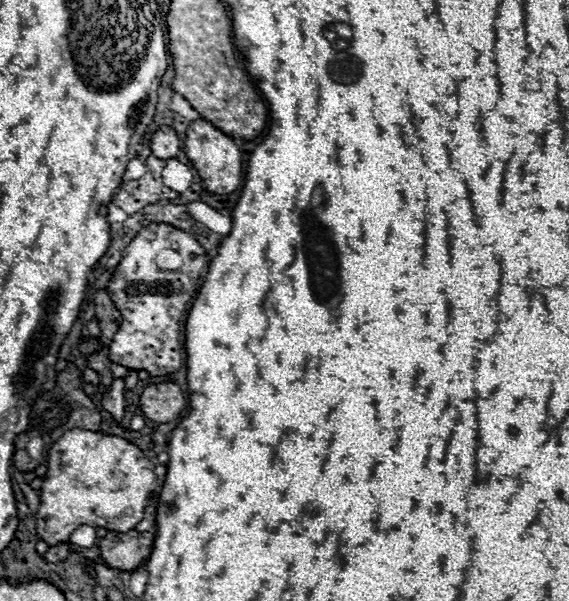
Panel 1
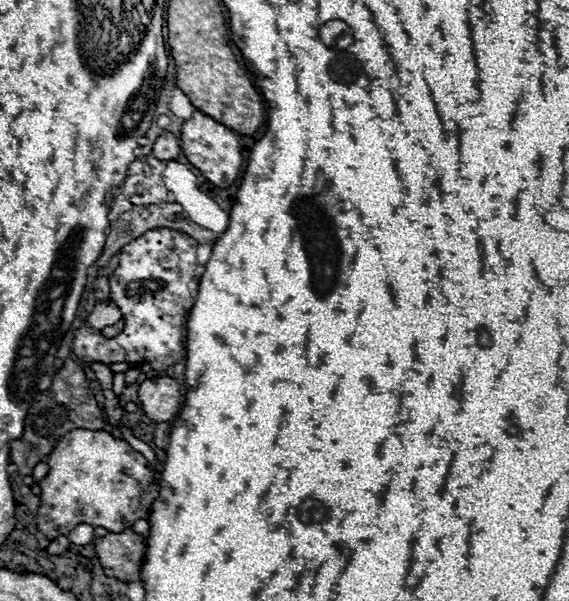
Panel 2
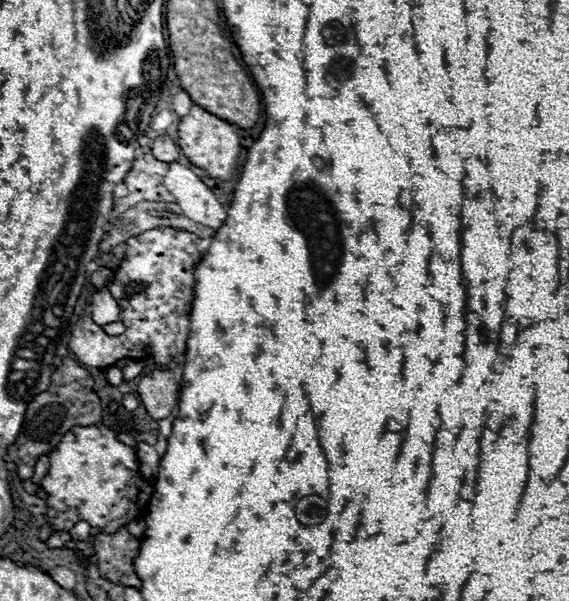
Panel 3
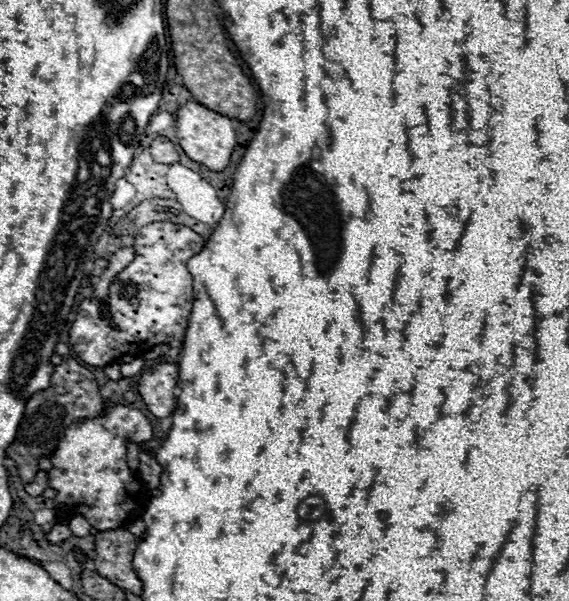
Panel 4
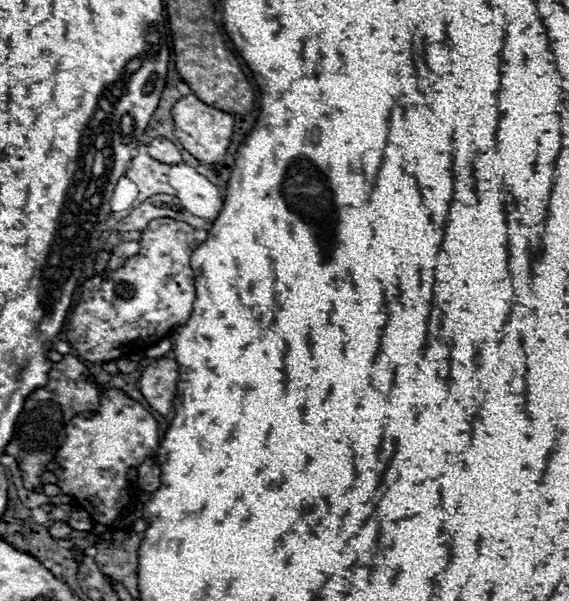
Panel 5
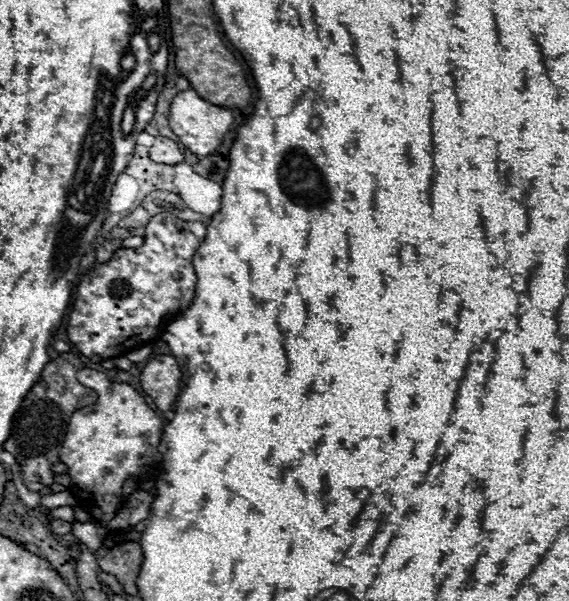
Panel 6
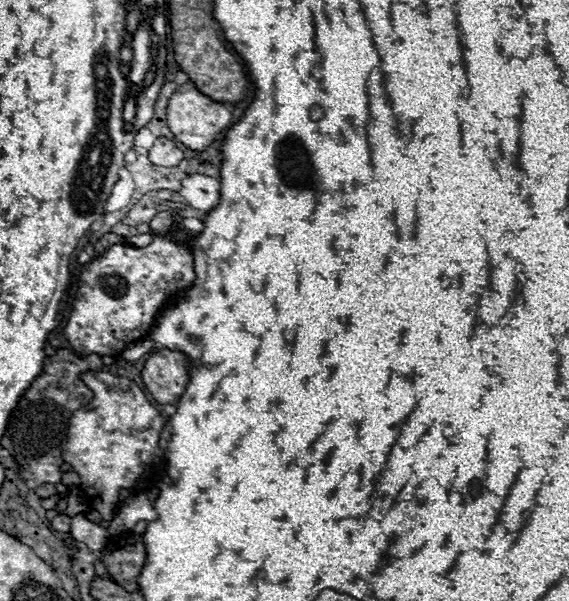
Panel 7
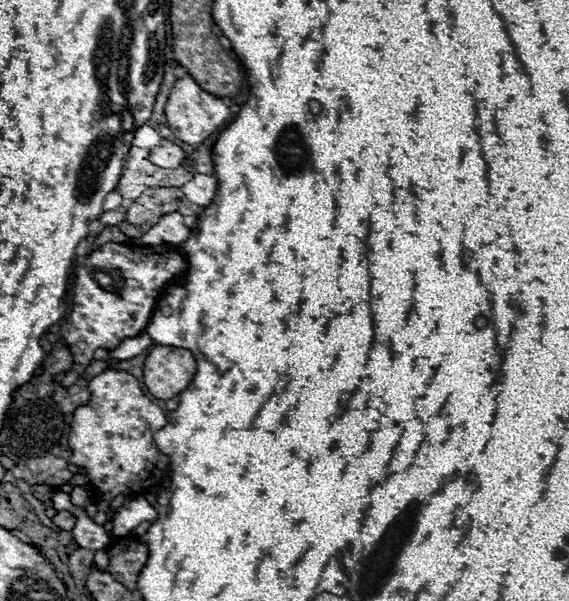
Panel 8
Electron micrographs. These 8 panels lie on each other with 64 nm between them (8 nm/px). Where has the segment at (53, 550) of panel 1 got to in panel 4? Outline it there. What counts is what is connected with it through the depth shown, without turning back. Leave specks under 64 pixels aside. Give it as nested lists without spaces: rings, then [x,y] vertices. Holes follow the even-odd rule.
[[[56,524],[48,534],[46,534],[46,538],[48,538],[48,542],[52,542],[52,544],[58,544],[58,542],[62,542],[62,540],[66,540],[66,538],[70,538],[72,536],[72,532],[70,532],[70,528],[66,526],[66,524]]]

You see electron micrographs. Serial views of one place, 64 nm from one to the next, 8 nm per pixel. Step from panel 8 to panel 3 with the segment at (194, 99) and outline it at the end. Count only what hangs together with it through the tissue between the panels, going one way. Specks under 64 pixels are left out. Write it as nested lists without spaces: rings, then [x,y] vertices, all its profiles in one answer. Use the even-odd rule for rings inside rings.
[[[192,104],[190,112],[180,118],[178,146],[182,148],[182,152],[186,154],[186,158],[194,166],[204,168],[208,172],[208,176],[220,178],[220,180],[228,180],[232,176],[232,172],[236,168],[238,152],[240,152],[240,142],[238,142],[238,136],[234,132],[234,126],[230,122],[206,112],[204,108],[200,108],[196,104]]]

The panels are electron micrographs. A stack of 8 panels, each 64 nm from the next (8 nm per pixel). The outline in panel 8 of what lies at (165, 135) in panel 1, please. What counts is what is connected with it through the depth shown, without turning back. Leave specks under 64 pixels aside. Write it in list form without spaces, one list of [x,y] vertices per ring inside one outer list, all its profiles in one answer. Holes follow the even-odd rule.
[[[162,140],[150,150],[150,160],[160,168],[178,168],[184,162],[184,150],[170,140]]]

